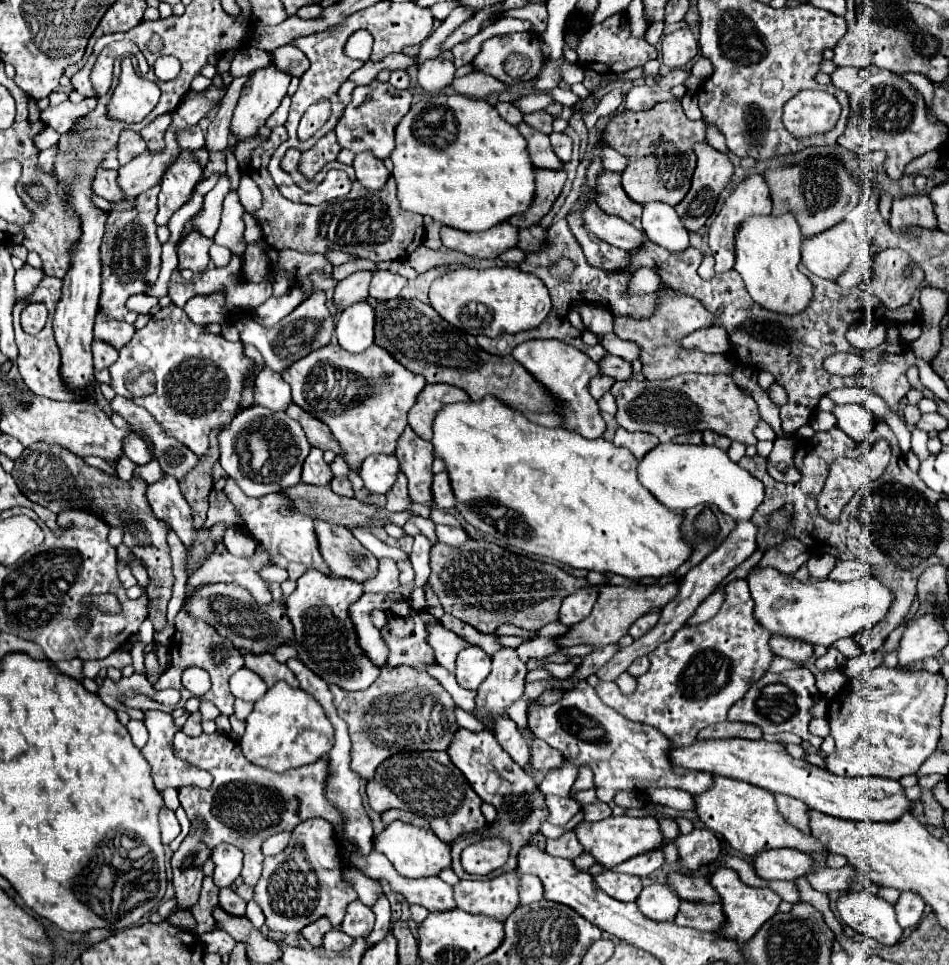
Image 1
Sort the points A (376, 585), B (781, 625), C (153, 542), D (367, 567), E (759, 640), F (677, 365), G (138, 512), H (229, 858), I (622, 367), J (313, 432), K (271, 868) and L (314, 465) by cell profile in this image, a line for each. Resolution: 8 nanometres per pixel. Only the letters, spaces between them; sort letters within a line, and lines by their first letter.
A
B
C G
D
E
F
H
I
J
K
L

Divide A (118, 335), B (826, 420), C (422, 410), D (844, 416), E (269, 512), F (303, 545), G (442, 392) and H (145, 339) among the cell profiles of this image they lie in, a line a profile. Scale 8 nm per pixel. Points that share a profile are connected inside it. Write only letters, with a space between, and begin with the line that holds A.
A
B
C G
D
E F
H

